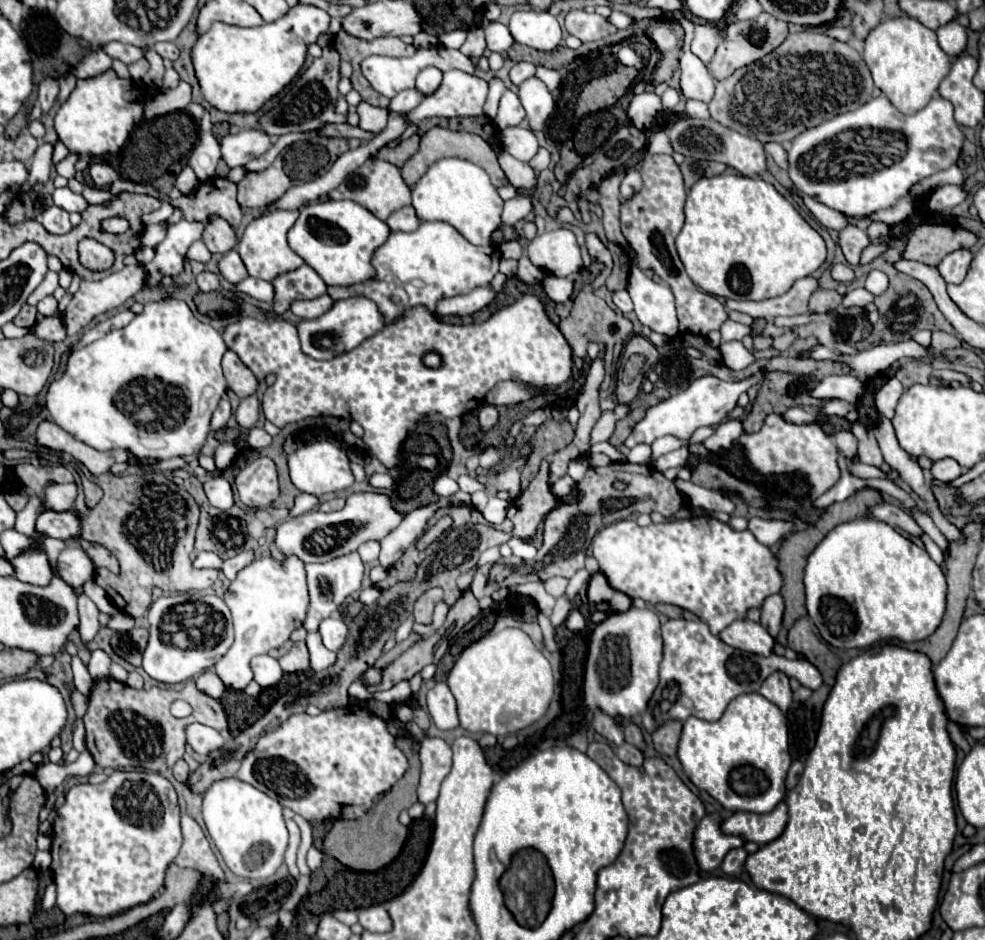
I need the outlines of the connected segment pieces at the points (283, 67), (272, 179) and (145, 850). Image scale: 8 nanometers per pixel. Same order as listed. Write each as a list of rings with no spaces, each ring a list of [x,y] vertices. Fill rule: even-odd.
[[[298,4],[276,22],[256,28],[240,28],[214,22],[192,46],[192,64],[202,96],[222,112],[256,112],[266,100],[276,96],[298,74],[304,64],[308,44],[328,30],[328,12]]]
[[[274,160],[262,172],[248,172],[244,180],[238,182],[238,204],[242,208],[264,208],[278,200],[292,186],[286,176],[286,166],[282,168],[280,160]]]
[[[116,770],[102,784],[76,784],[66,792],[66,802],[56,810],[52,824],[52,876],[56,884],[56,906],[72,916],[84,912],[108,918],[132,906],[144,904],[164,886],[164,872],[174,862],[182,844],[180,808],[174,786],[156,772]]]

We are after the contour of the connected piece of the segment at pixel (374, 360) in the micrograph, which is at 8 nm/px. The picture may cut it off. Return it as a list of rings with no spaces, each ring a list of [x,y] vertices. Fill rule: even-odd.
[[[523,294],[520,299],[516,300],[514,304],[494,312],[486,322],[482,324],[468,324],[468,326],[460,326],[460,324],[444,324],[440,322],[432,312],[428,312],[424,306],[416,306],[416,308],[410,308],[408,312],[404,312],[400,318],[396,318],[394,322],[386,324],[382,332],[378,332],[376,336],[372,336],[370,340],[366,340],[364,344],[360,344],[356,350],[352,352],[346,352],[346,354],[340,354],[332,360],[312,360],[308,354],[302,352],[300,348],[300,340],[298,340],[298,332],[296,332],[296,326],[282,320],[282,318],[276,318],[276,320],[256,320],[256,318],[240,318],[232,324],[226,324],[224,330],[222,330],[222,338],[226,342],[226,346],[230,350],[234,350],[238,354],[238,358],[252,370],[256,372],[258,380],[260,380],[260,374],[274,374],[278,380],[274,382],[274,386],[270,386],[262,398],[262,408],[264,408],[264,416],[266,420],[270,420],[272,424],[276,424],[278,428],[284,428],[286,424],[292,424],[292,422],[298,422],[298,420],[304,420],[304,418],[310,418],[310,416],[336,416],[336,418],[350,418],[354,422],[358,422],[362,428],[364,428],[364,442],[370,446],[370,450],[376,454],[376,458],[388,468],[388,472],[398,478],[402,472],[404,472],[404,456],[400,454],[400,448],[402,448],[402,442],[406,438],[406,430],[410,426],[416,424],[416,420],[420,420],[422,416],[430,416],[430,414],[442,414],[444,418],[460,418],[464,416],[466,412],[472,412],[476,408],[480,408],[486,392],[500,380],[518,380],[518,382],[524,382],[524,384],[532,384],[532,386],[560,386],[562,382],[566,382],[570,376],[572,376],[572,350],[566,342],[566,338],[562,336],[562,332],[550,322],[550,318],[546,316],[544,306],[537,296],[531,294]],[[426,352],[438,352],[442,356],[442,366],[440,368],[428,368],[424,366],[422,362],[422,356]]]

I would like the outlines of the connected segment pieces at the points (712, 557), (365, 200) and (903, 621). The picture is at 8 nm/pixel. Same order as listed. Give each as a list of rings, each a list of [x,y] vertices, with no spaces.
[[[708,516],[650,524],[644,528],[634,520],[620,520],[602,528],[594,536],[592,554],[614,590],[624,592],[630,598],[642,598],[650,604],[664,602],[690,610],[710,626],[712,634],[718,634],[734,620],[744,618],[748,608],[760,608],[766,596],[776,594],[782,588],[778,562],[764,544],[760,544],[748,530],[736,532],[728,524]]]
[[[368,158],[338,188],[328,192],[328,198],[332,198],[332,200],[354,200],[360,206],[368,208],[376,218],[386,220],[394,210],[410,204],[410,188],[404,184],[400,170],[394,164],[390,164],[386,160],[378,160],[378,158]]]
[[[856,518],[838,524],[808,556],[804,568],[806,610],[818,628],[822,640],[834,648],[868,648],[880,640],[918,642],[928,638],[944,616],[946,608],[946,578],[928,552],[892,526],[874,518]]]

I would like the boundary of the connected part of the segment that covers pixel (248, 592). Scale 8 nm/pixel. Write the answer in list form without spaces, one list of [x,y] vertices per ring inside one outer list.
[[[292,556],[284,562],[268,558],[258,558],[248,568],[240,570],[236,580],[224,594],[224,602],[232,612],[236,640],[230,650],[216,662],[214,670],[232,690],[244,690],[250,682],[250,660],[256,654],[266,654],[272,648],[278,648],[288,640],[290,632],[302,626],[308,610],[308,588],[304,564]]]

